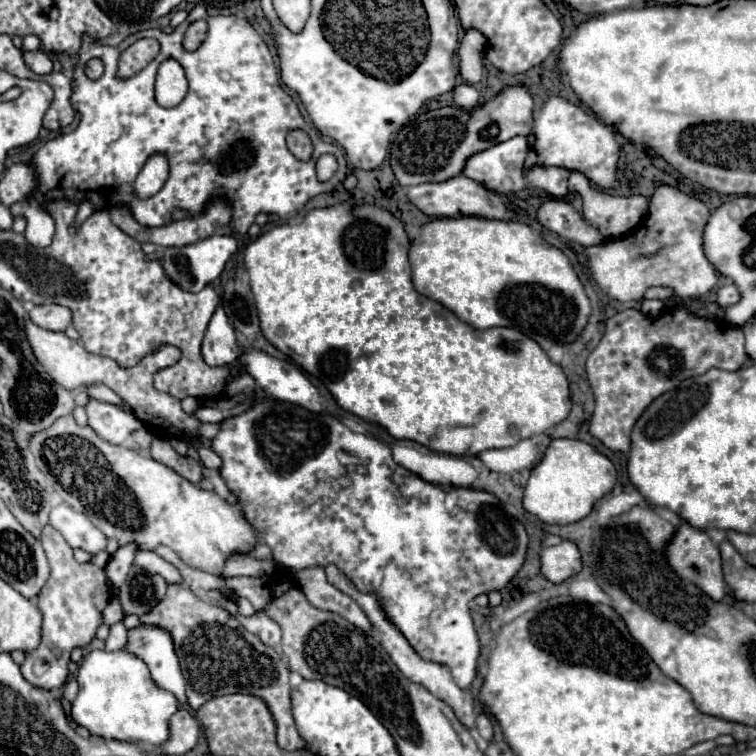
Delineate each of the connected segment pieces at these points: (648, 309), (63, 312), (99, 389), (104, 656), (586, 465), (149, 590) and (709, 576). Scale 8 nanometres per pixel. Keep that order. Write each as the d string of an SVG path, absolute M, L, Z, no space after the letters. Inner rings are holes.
M656 299L642 301L642 313L648 317L658 317L664 309L666 309L666 305L662 301L656 301Z
M38 305L28 313L30 321L48 331L64 331L72 323L68 307L62 305Z
M94 385L94 387L88 387L88 395L96 401L102 401L102 403L110 403L110 405L116 405L116 407L124 407L124 399L118 397L114 391L110 391L106 385Z
M90 651L80 663L78 675L78 695L72 701L70 717L76 725L86 727L92 735L118 741L146 741L158 745L166 741L168 719L178 711L176 697L160 689L142 659L130 651Z
M554 439L540 463L532 469L526 491L524 509L548 525L568 525L584 519L598 499L608 495L616 483L616 469L608 457L592 445L578 439Z
M134 565L124 585L118 589L118 599L124 615L140 617L148 613L154 605L162 601L162 597L166 595L166 589L168 589L168 583L160 575L152 575Z
M688 523L680 525L674 539L670 541L670 545L666 549L666 557L668 557L668 563L674 567L674 571L678 571L678 575L682 579L694 581L714 601L720 601L726 595L726 583L724 583L722 565L720 565L720 551L704 531L692 529Z

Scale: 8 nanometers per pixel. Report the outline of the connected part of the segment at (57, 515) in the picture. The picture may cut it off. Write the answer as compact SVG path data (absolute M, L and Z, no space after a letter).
M58 505L50 513L50 525L64 535L70 547L80 547L92 555L106 549L106 535L84 513L74 511L68 505Z

